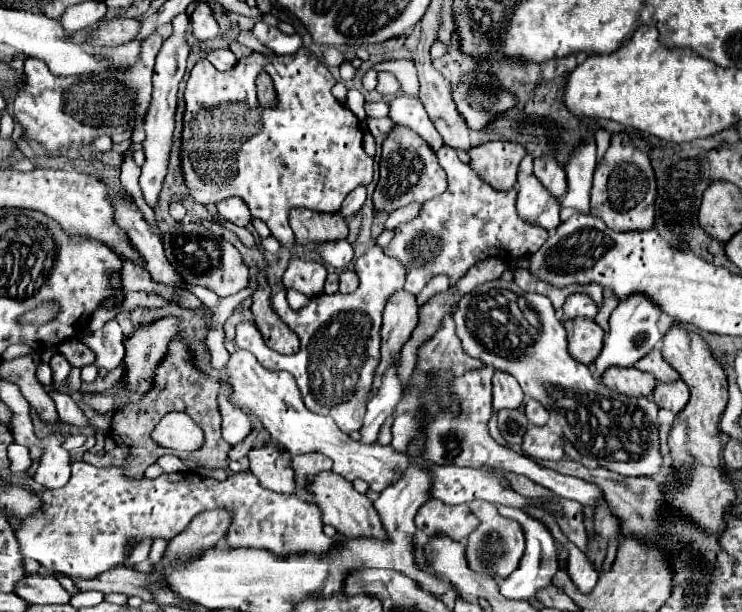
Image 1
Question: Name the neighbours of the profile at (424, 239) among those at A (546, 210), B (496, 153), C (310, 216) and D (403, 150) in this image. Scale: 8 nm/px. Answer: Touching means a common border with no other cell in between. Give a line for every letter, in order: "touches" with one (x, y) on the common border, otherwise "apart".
A: touches (523, 218)
B: touches (487, 182)
C: apart
D: touches (446, 178)

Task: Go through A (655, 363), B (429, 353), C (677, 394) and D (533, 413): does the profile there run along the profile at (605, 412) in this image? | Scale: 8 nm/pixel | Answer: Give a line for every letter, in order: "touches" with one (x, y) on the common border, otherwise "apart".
A: apart
B: touches (461, 344)
C: touches (654, 402)
D: touches (541, 405)

